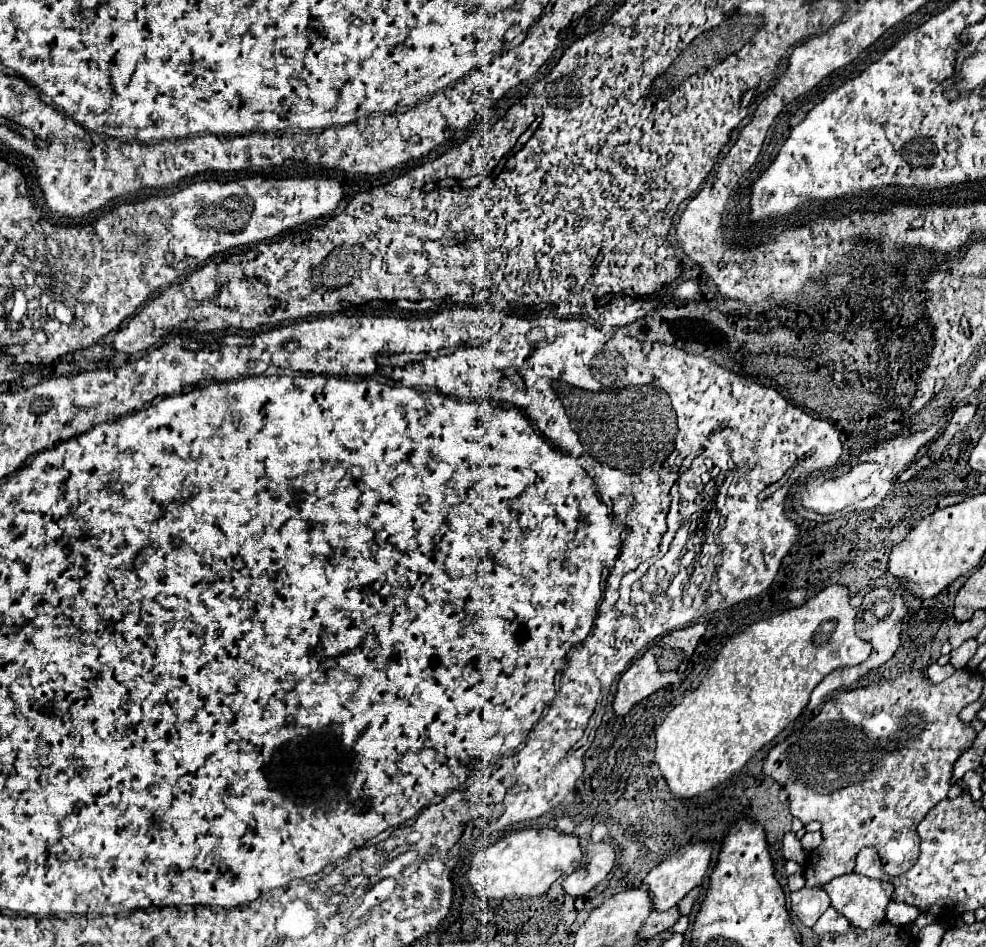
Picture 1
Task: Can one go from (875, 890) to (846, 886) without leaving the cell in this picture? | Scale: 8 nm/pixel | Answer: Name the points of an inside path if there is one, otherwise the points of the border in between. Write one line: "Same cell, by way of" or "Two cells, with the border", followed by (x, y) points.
Same cell, by way of (862, 886)

